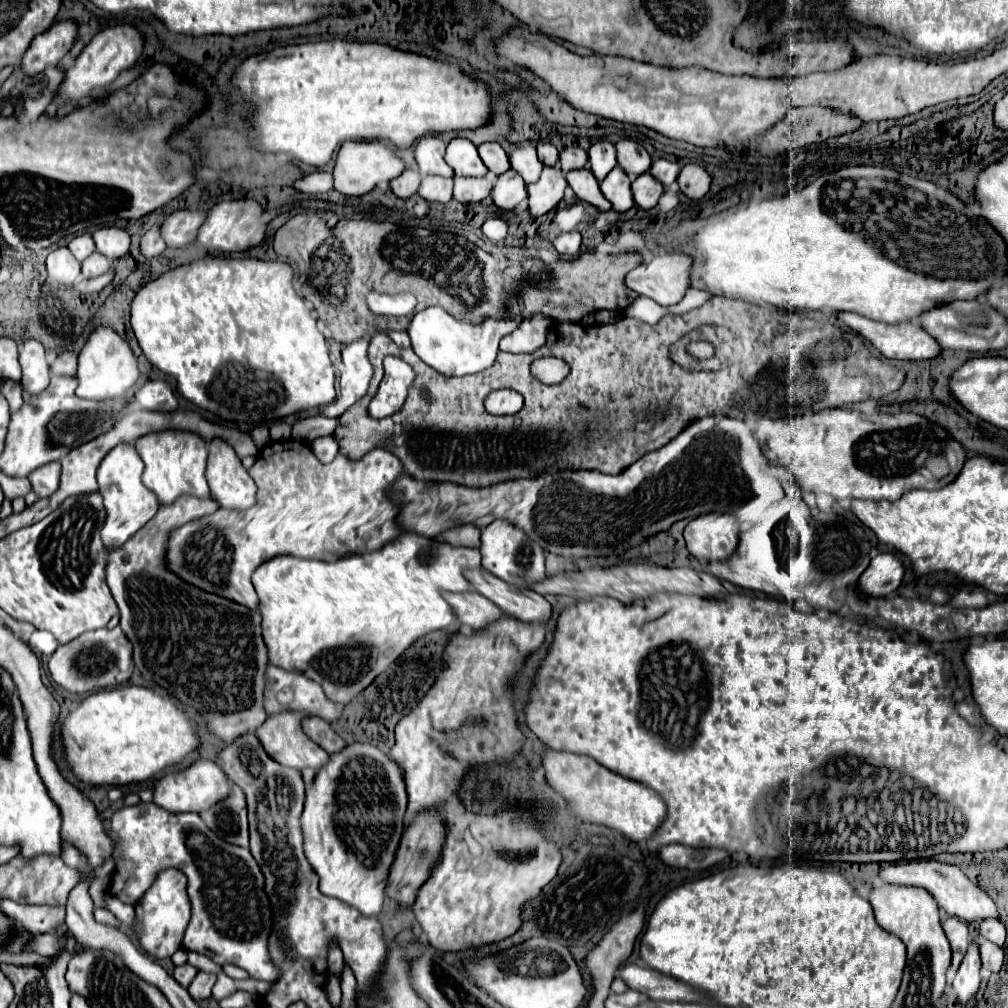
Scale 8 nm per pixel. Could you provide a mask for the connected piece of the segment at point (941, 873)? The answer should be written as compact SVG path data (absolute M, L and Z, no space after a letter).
M916 859L916 861L888 865L888 867L880 869L878 875L884 879L884 883L890 883L890 885L906 885L906 887L926 889L936 899L940 909L948 911L948 915L958 917L962 921L972 923L972 921L984 921L984 919L998 919L994 901L978 885L968 881L964 877L964 873L954 865L946 865L936 859Z

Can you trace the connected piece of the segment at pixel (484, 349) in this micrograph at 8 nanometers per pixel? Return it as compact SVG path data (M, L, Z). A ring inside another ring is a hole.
M426 307L424 311L418 311L412 317L408 335L412 339L412 349L426 365L430 365L432 369L436 369L442 375L460 377L460 375L478 373L478 371L488 369L488 365L492 365L492 361L496 359L498 341L504 335L518 329L518 325L524 319L534 319L534 317L546 317L546 315L532 313L530 317L520 317L520 315L518 317L496 317L496 319L486 319L480 325L470 325L470 323L462 323L462 321L454 319L442 307Z

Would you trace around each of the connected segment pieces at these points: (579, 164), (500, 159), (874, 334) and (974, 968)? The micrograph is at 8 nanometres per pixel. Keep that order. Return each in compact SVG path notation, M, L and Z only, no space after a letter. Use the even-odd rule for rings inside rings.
M566 147L560 153L560 169L564 173L568 173L572 169L582 169L582 167L586 167L586 163L588 163L588 153L580 147Z
M482 143L478 147L478 153L484 161L484 165L494 173L494 175L500 175L504 171L510 169L510 161L508 161L508 155L506 151L502 149L500 143Z
M834 313L838 321L842 321L846 327L850 327L854 333L862 335L864 339L868 339L872 343L874 349L878 349L884 357L890 357L890 359L930 359L934 355L940 353L940 347L938 343L928 335L928 333L922 333L918 321L902 321L902 323L882 323L882 321L872 321L872 319L866 319L862 315L856 315L856 313Z
M970 941L968 953L964 955L964 961L952 981L952 989L958 995L958 1001L966 1005L972 1001L980 989L980 955L978 955L978 943Z

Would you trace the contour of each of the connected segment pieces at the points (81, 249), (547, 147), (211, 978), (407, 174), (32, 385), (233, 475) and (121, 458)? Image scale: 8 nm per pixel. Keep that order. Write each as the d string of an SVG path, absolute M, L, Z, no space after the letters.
M80 235L80 237L74 237L70 243L68 243L68 249L72 251L72 255L78 259L78 261L84 261L86 257L92 255L94 249L94 241L92 241L92 235Z
M538 143L538 159L544 163L544 165L550 165L554 167L558 163L558 149L552 145L552 143Z
M200 971L200 973L194 977L192 985L188 987L188 993L192 993L194 999L206 999L206 997L210 997L214 983L216 983L216 975L214 975L214 973Z
M406 169L400 177L396 177L396 179L390 181L390 187L392 187L392 191L394 191L396 197L402 197L402 199L410 197L420 187L420 173L414 171L414 169Z
M26 341L20 347L20 365L22 365L22 389L30 395L42 393L50 383L50 369L46 363L46 351L40 341Z
M220 439L210 443L206 481L212 499L222 509L246 511L256 505L256 483L230 445Z
M130 443L116 445L116 449L112 449L112 453L108 453L108 457L104 457L104 461L98 469L100 495L104 497L104 507L106 507L106 521L104 521L100 537L102 537L106 551L122 549L124 543L138 529L142 529L160 509L158 497L150 489L144 487L142 473L144 473L144 463L142 463L136 447Z

